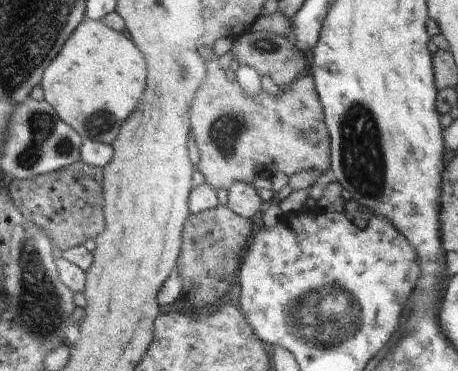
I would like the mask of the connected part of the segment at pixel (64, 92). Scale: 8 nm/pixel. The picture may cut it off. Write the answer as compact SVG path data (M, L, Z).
M87 17L76 29L76 37L64 45L64 53L52 61L52 69L44 73L44 101L83 139L98 143L114 143L118 127L138 105L146 89L146 65L136 45L108 29L101 21Z

